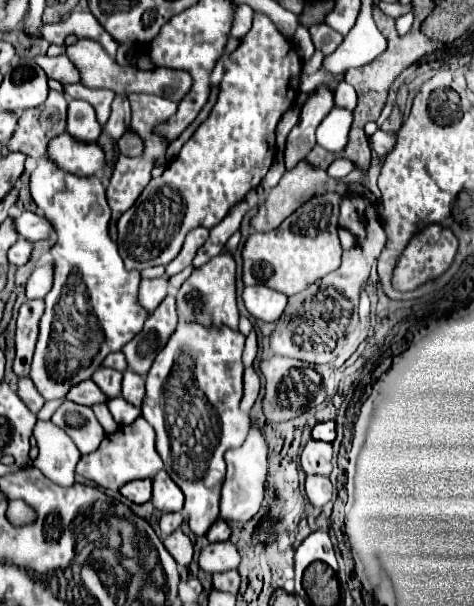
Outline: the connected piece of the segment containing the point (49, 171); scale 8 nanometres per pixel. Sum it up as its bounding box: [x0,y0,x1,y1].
[29,158,149,400]

